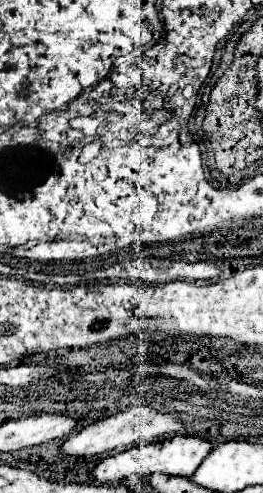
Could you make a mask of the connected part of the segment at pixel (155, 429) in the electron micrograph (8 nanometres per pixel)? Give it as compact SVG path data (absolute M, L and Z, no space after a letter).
M132 407L124 413L118 413L114 417L108 417L104 421L92 423L86 429L80 429L78 433L72 433L66 437L66 441L60 445L62 455L100 455L104 451L114 451L114 449L126 449L138 441L154 441L154 439L164 439L168 435L174 435L182 429L184 425L176 419L176 415L164 415L158 413L150 407Z

